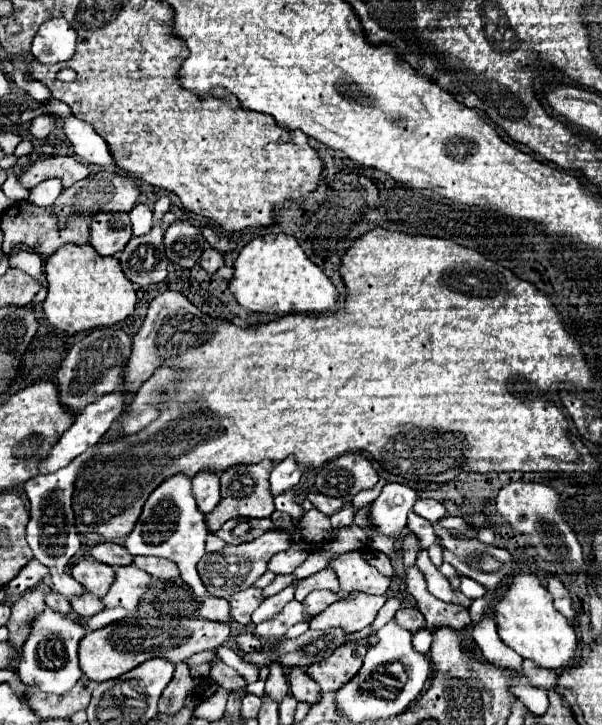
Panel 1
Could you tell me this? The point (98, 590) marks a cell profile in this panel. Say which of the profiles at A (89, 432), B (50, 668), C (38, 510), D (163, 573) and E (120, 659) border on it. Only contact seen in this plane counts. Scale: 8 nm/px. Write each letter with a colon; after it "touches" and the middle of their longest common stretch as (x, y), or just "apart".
A: apart
B: apart
C: touches (77, 580)
D: apart
E: apart

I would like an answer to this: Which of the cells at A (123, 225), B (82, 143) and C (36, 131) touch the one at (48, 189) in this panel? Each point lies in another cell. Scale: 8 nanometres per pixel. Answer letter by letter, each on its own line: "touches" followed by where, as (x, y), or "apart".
A: apart
B: apart
C: apart

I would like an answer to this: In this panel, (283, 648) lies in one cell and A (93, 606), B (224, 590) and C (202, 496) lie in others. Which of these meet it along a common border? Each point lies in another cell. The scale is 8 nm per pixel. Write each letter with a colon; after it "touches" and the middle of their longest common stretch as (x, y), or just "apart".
A: apart
B: apart
C: apart

